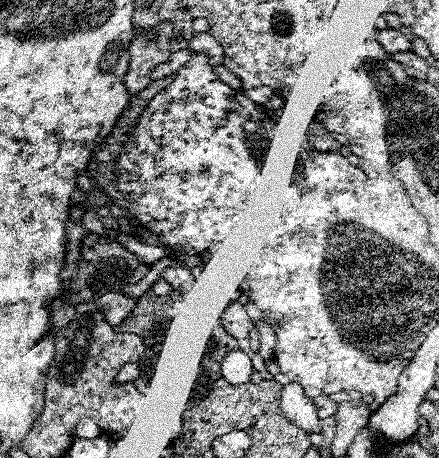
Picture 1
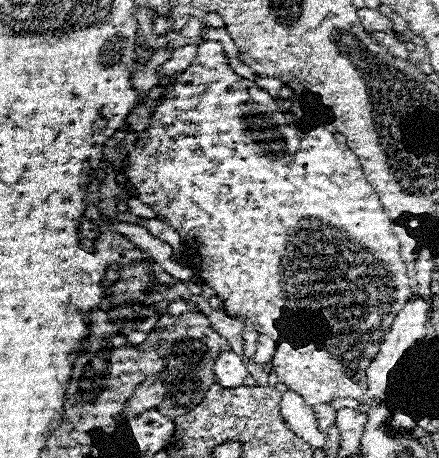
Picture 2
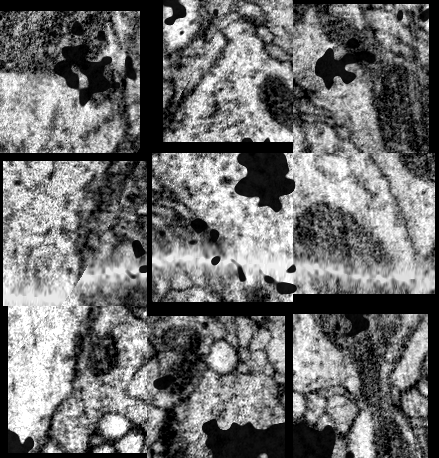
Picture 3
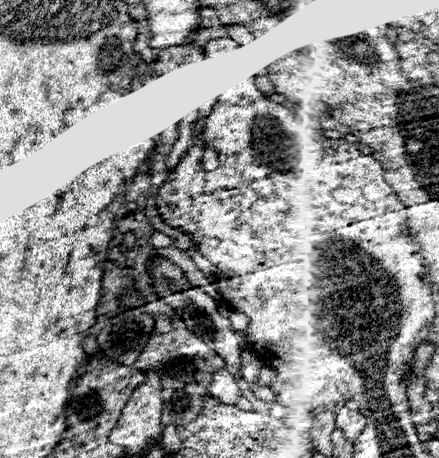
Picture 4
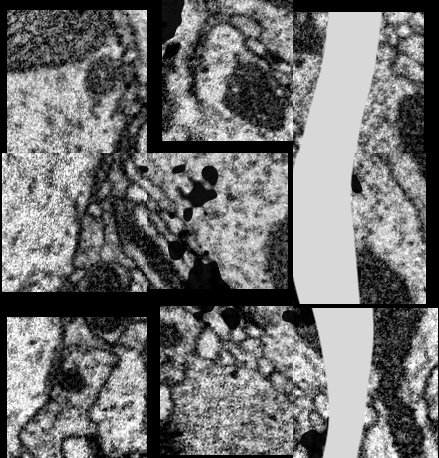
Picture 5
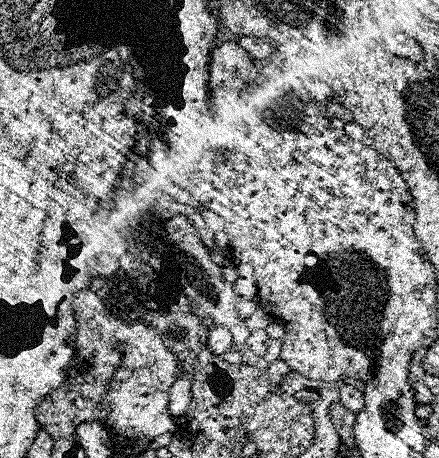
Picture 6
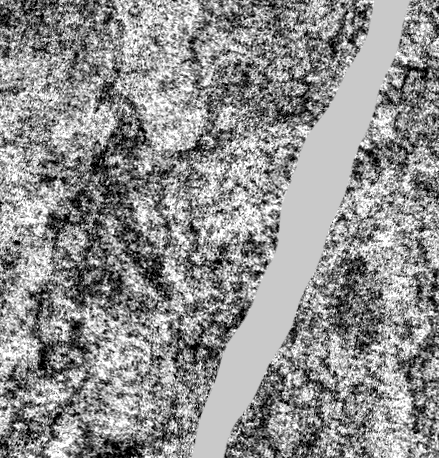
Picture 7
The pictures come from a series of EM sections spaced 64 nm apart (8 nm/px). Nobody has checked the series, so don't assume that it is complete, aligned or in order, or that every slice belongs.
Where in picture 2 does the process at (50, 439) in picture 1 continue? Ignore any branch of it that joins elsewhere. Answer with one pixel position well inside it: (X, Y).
(107, 371)

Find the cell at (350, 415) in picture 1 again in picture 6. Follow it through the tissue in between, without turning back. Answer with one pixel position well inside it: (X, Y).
(352, 401)

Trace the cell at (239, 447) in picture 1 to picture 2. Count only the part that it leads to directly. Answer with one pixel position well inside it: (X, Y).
(229, 452)

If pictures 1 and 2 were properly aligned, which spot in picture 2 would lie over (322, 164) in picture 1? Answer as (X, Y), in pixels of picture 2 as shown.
(307, 146)

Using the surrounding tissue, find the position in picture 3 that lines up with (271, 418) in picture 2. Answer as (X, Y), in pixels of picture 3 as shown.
(263, 409)

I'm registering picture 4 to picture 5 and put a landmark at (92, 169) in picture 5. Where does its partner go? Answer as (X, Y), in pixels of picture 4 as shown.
(115, 215)

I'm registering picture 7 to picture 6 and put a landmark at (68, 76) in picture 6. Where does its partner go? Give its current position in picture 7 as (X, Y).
(49, 61)

